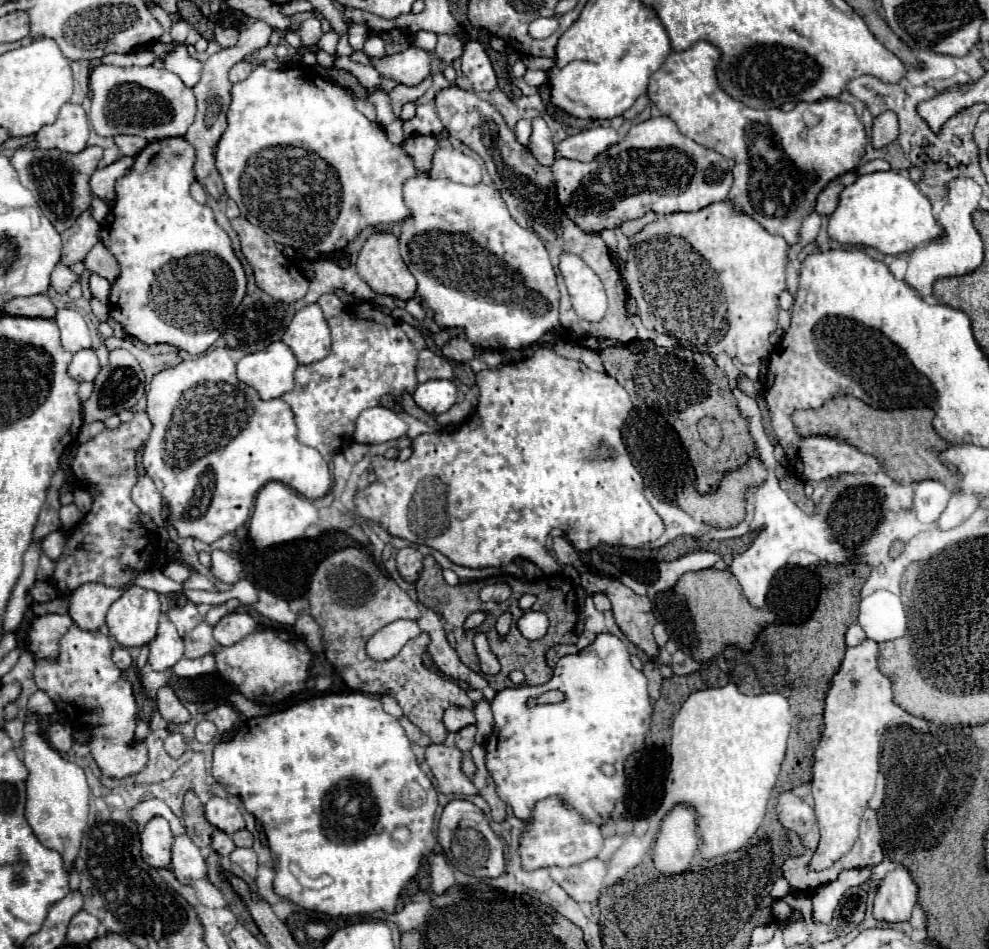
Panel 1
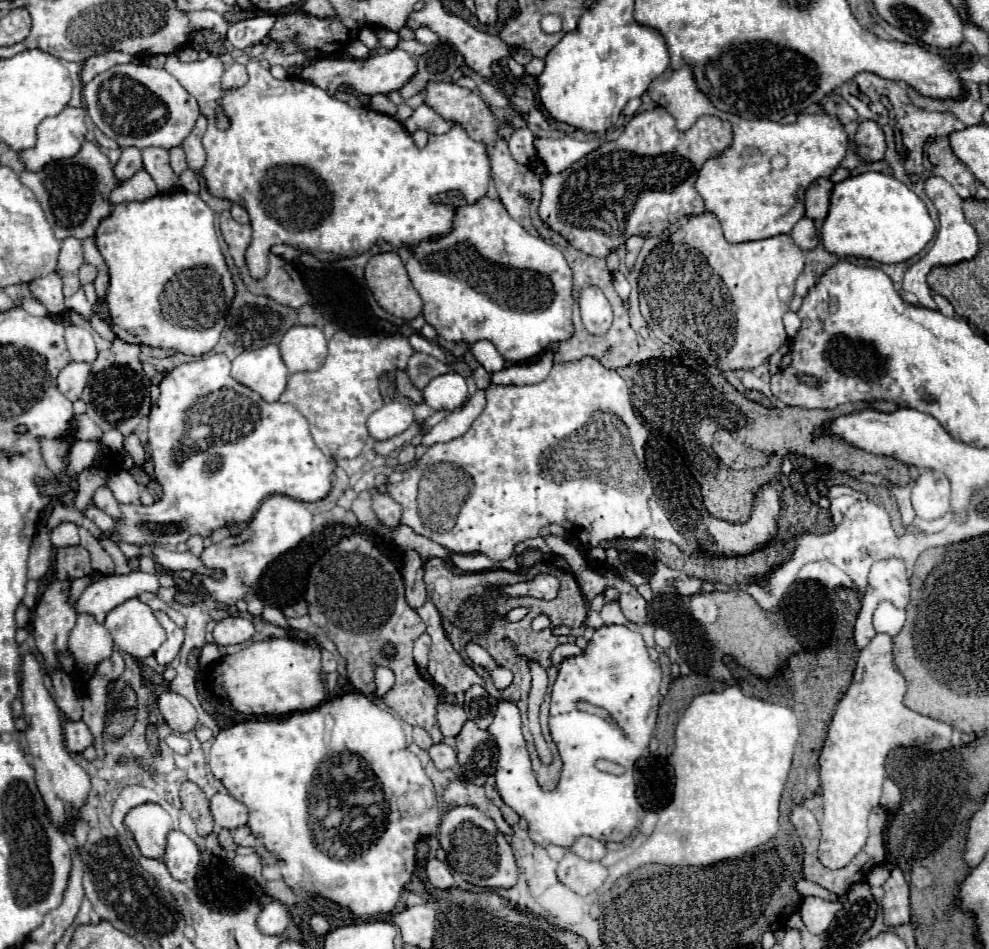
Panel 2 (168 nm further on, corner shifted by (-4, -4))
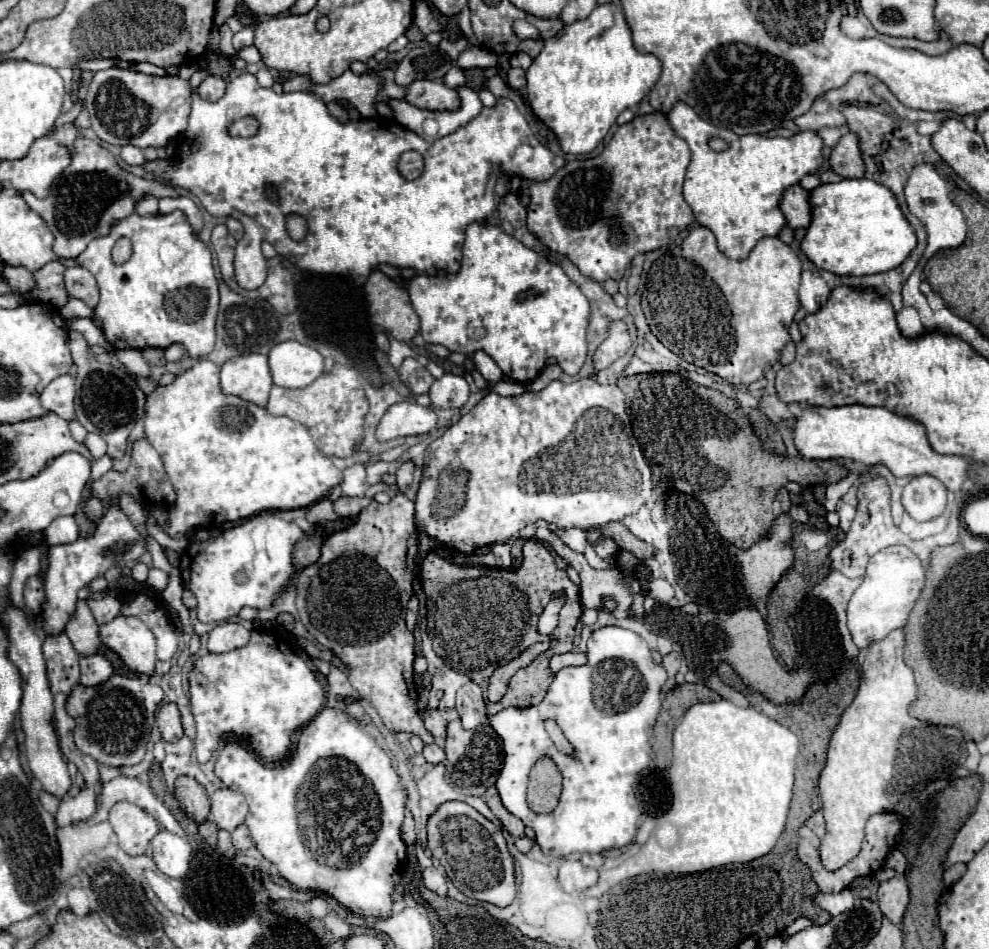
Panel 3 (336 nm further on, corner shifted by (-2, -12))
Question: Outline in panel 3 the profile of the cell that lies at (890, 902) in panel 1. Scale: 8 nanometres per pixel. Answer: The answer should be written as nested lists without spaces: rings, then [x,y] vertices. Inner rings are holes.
[[[890,878],[878,888],[878,906],[882,914],[896,926],[902,924],[902,916],[908,908],[908,886],[904,878]]]

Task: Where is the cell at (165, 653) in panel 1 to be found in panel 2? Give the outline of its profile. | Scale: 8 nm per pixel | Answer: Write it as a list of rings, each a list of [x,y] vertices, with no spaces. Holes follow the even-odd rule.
[[[156,610],[156,618],[158,618],[158,622],[162,624],[162,628],[166,630],[166,642],[156,650],[156,660],[158,660],[158,664],[162,664],[162,666],[168,666],[176,656],[178,656],[178,652],[180,652],[180,648],[182,648],[182,640],[184,640],[184,630],[182,628],[178,628],[170,618],[168,618],[168,614],[166,612],[160,612],[160,610]]]

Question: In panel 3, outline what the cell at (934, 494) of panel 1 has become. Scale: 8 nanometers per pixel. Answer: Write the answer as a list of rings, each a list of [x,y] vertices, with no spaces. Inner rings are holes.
[[[916,476],[904,488],[902,504],[914,520],[934,520],[946,510],[946,488],[932,476]]]

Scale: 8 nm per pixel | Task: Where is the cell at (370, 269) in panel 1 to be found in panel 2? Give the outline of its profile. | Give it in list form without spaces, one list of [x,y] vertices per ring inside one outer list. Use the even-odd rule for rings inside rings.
[[[386,252],[370,258],[364,278],[376,302],[388,314],[402,320],[414,320],[422,312],[422,300],[414,290],[396,252]]]

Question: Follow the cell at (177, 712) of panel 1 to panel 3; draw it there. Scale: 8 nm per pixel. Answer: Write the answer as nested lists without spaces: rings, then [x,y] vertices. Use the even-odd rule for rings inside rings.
[[[174,702],[162,704],[156,712],[156,724],[166,742],[178,742],[184,736],[184,728],[180,722],[180,710]]]

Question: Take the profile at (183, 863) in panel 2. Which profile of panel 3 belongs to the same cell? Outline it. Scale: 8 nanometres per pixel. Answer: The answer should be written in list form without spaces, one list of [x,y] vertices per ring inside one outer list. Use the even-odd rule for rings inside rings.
[[[160,832],[154,836],[152,852],[156,856],[156,866],[164,876],[180,880],[188,874],[192,848],[186,838],[172,832]]]

